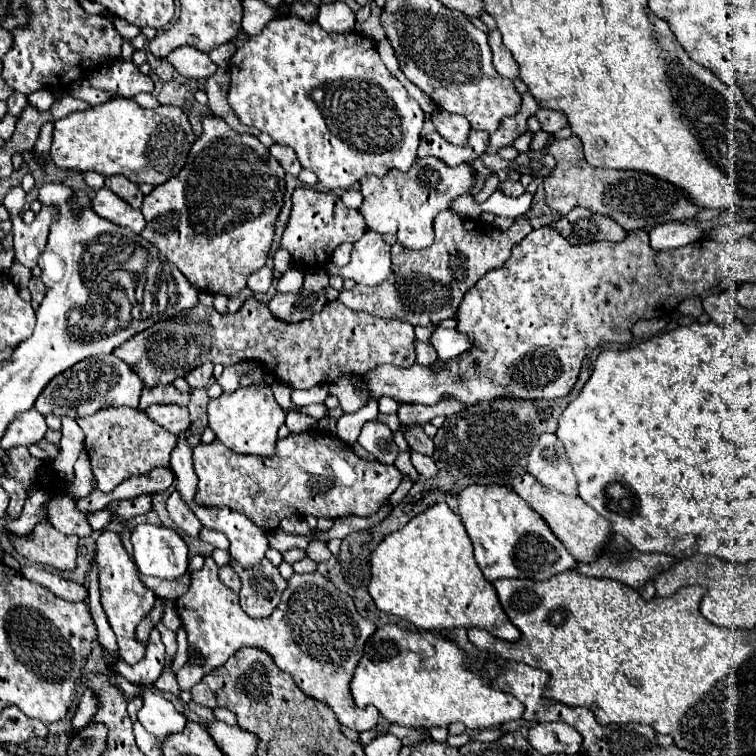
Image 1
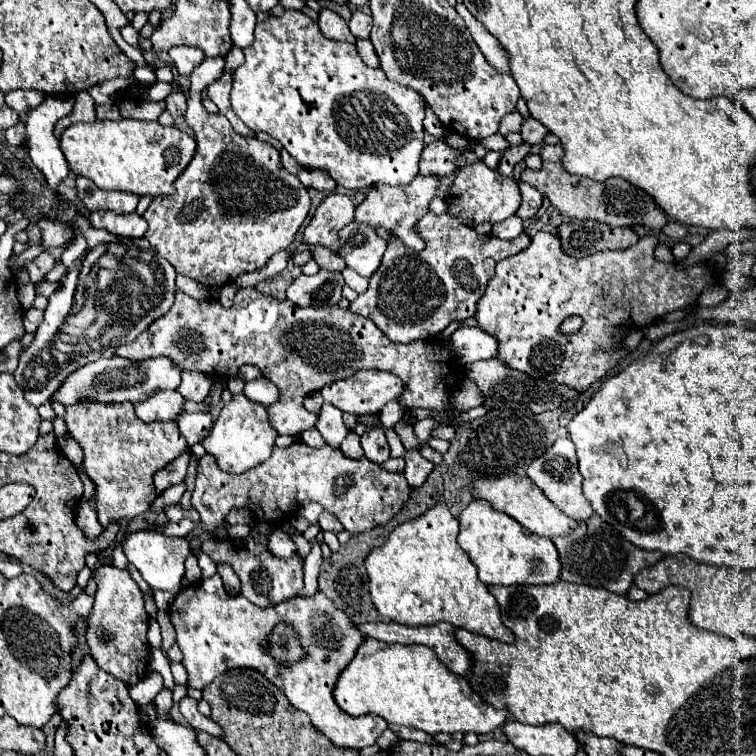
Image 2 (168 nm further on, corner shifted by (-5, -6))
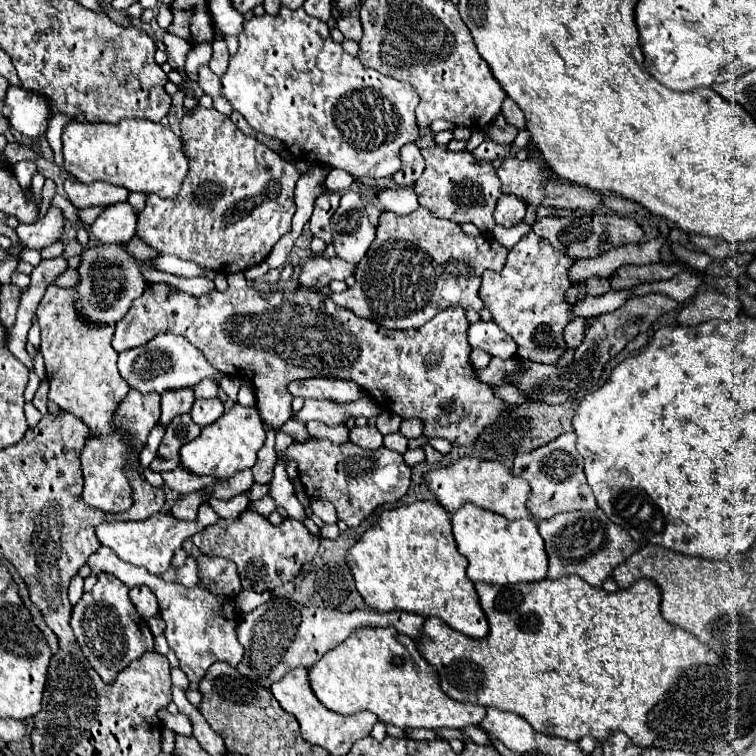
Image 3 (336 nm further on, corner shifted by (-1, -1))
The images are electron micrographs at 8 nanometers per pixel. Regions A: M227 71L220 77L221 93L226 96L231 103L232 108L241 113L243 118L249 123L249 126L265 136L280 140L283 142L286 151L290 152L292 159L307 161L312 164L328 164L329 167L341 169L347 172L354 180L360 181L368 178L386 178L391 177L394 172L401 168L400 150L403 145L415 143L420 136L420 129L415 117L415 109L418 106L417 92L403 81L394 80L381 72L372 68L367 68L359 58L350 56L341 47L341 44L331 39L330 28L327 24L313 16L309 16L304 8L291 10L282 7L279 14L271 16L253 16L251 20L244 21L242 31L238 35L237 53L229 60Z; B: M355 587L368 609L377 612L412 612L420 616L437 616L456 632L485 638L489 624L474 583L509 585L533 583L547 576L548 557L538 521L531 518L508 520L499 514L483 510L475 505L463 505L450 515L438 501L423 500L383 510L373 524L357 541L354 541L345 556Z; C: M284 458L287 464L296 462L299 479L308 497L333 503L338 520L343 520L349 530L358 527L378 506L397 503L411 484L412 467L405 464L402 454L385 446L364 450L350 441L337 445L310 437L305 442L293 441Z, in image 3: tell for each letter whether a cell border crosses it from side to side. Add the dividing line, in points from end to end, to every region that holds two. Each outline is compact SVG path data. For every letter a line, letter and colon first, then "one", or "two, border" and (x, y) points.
A: one
B: two, border (450, 515), (449, 520), (453, 540), (456, 548), (467, 562), (465, 573), (473, 583)
C: one

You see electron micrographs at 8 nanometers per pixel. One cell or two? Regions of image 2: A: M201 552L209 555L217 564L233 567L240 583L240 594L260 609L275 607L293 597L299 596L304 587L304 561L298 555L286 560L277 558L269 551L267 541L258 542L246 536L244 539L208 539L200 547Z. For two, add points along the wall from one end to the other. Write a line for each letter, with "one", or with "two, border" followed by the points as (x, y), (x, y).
A: one

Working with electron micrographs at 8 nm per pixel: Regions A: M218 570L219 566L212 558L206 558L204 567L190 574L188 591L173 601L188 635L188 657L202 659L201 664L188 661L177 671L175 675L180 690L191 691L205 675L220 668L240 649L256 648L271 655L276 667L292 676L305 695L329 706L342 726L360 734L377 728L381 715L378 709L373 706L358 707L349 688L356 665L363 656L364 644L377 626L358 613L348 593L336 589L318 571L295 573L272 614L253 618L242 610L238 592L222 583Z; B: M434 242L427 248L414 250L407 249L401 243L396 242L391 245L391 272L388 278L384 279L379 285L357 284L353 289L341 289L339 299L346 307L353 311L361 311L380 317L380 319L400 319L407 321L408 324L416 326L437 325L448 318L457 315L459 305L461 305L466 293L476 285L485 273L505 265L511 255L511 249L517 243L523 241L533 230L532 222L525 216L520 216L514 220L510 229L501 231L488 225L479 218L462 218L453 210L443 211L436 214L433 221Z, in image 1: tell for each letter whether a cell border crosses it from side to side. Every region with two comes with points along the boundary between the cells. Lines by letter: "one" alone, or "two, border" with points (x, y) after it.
A: one
B: one

